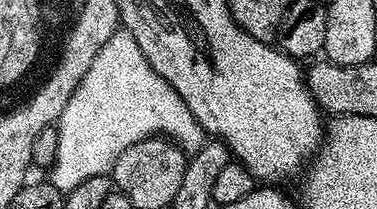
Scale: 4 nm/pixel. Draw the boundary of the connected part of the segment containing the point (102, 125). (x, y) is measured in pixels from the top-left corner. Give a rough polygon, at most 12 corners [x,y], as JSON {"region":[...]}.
{"region":[[126,30],[59,115],[49,183],[106,176],[129,146],[205,133]]}

